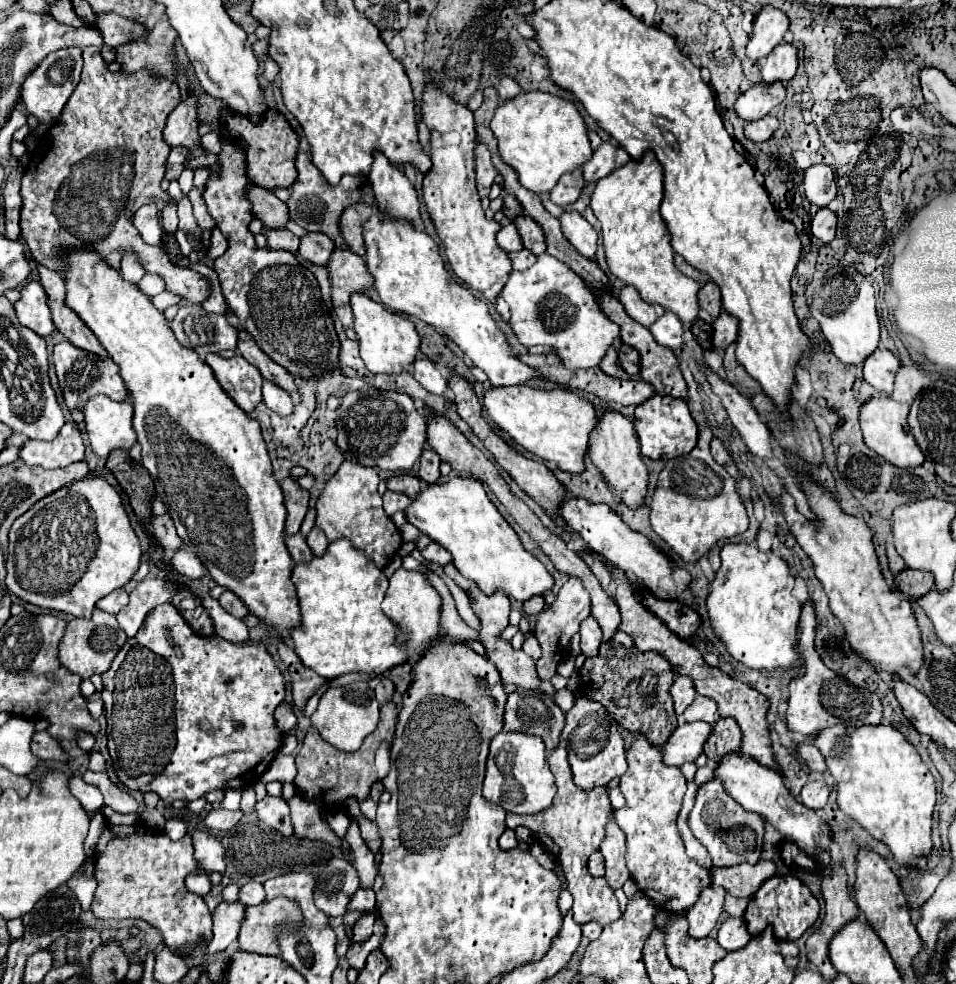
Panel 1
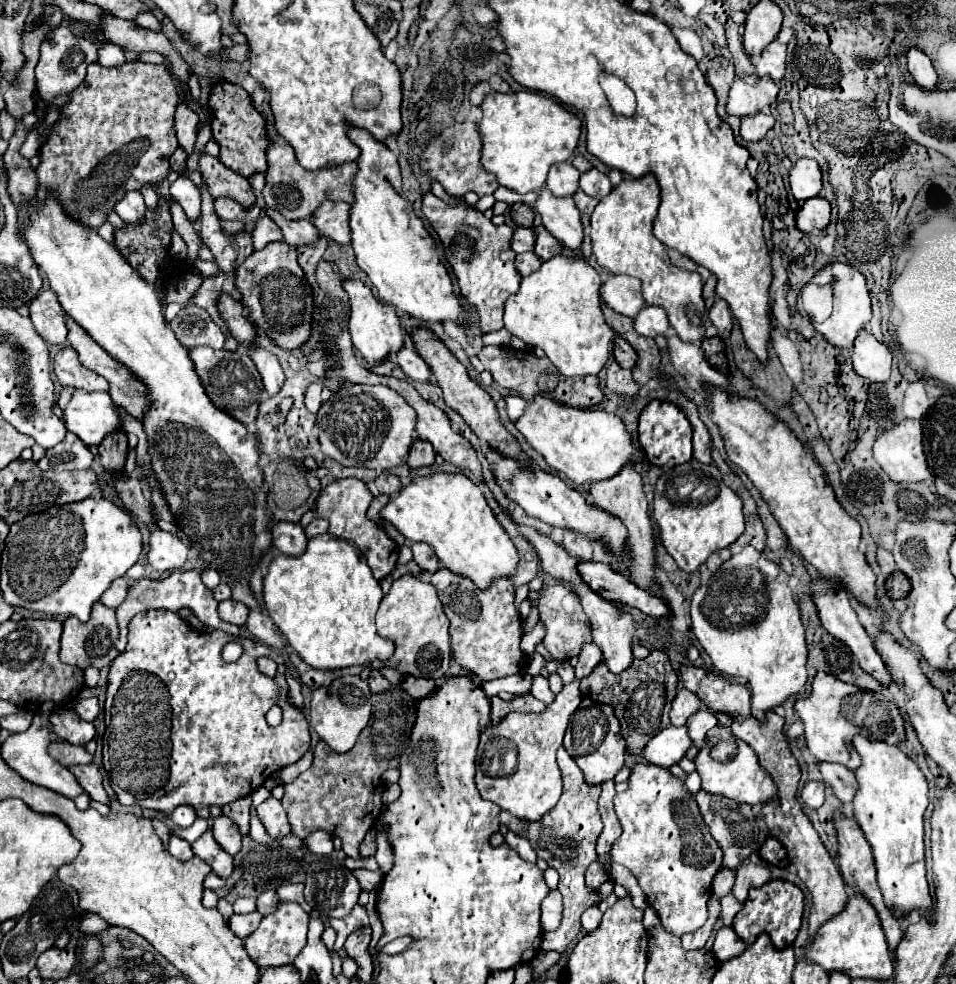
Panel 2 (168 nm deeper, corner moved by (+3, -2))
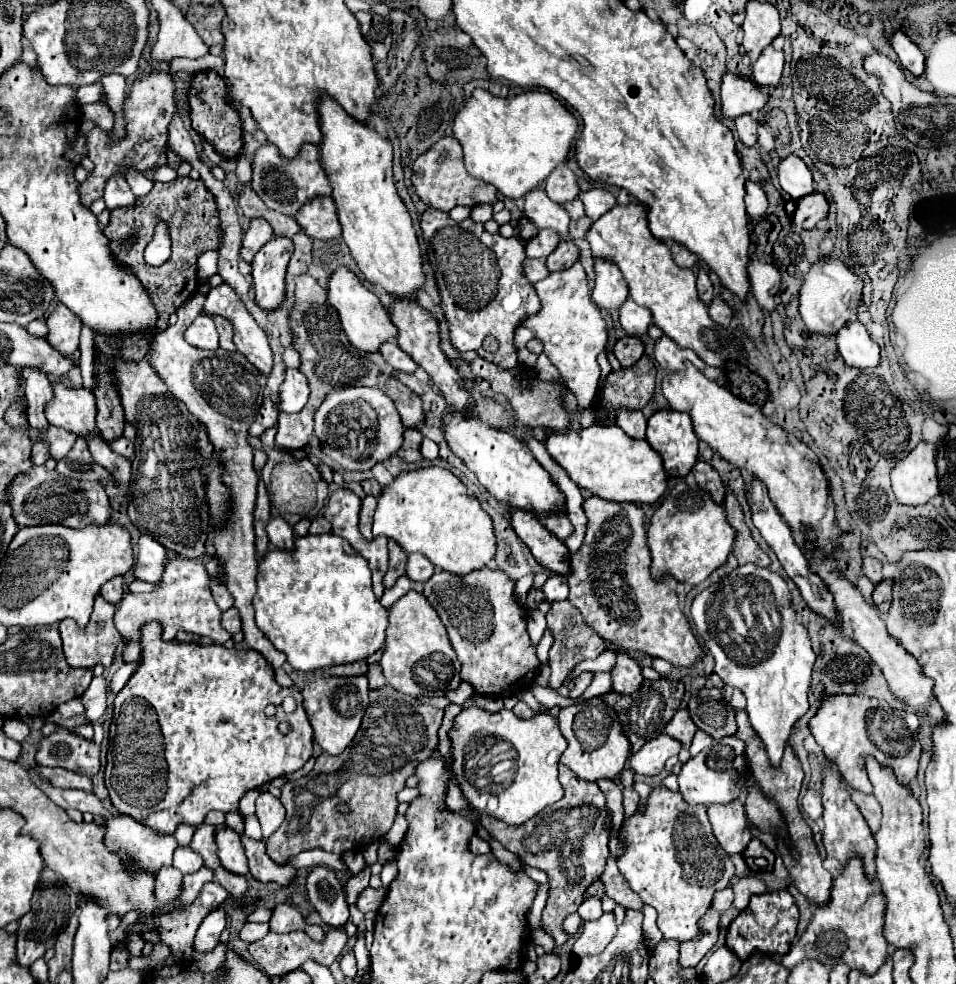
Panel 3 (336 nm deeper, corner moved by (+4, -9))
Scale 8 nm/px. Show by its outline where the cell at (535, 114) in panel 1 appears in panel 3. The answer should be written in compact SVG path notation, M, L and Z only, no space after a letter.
M476 88L470 100L456 112L454 138L464 148L464 166L470 176L494 184L506 198L526 198L524 216L536 228L552 228L562 240L568 236L570 216L560 204L554 204L544 190L536 188L548 174L566 160L570 142L578 130L576 118L550 92L522 92L514 98L500 98L488 90Z

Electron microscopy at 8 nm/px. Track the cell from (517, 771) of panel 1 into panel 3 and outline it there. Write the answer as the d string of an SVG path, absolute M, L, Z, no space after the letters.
M464 708L448 732L452 740L452 770L458 788L472 808L480 814L490 814L506 824L518 826L536 816L544 806L558 802L564 796L564 790L558 782L558 760L566 750L568 742L558 728L558 720L550 714L538 714L530 720L520 720L512 710L502 712L482 712L482 708Z

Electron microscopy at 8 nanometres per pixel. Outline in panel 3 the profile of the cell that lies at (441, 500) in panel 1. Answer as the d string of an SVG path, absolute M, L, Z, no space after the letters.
M438 466L402 472L388 486L384 486L382 494L378 496L372 532L374 536L392 538L408 554L424 554L438 570L446 570L458 576L464 576L476 568L484 568L490 560L494 560L496 554L496 538L492 532L490 516L482 510L480 502L474 496L468 496L466 486L450 470Z

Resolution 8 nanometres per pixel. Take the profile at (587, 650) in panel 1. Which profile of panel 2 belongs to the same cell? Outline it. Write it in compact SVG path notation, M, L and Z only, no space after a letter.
M589 641L587 645L583 645L583 649L581 649L581 653L579 653L579 663L575 665L575 677L577 677L577 679L587 677L601 659L603 659L603 657L601 657L601 653L599 653L599 647L595 647L593 641Z

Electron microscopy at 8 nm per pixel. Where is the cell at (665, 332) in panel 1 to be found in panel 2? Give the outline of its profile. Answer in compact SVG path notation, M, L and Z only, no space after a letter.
M645 307L639 311L639 315L633 319L635 321L635 329L645 335L655 339L657 335L667 335L667 331L671 329L671 323L667 321L667 311L663 311L661 307Z

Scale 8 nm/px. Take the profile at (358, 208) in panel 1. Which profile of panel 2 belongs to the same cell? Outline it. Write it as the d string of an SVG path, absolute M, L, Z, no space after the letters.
M325 201L313 213L313 223L323 237L333 239L339 245L351 245L349 231L349 211L351 205L343 201Z

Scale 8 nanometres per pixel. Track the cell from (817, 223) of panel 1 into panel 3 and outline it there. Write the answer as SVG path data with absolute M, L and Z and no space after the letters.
M812 192L810 196L802 196L796 202L796 210L792 214L792 222L796 228L812 230L822 218L828 214L828 202L820 192Z

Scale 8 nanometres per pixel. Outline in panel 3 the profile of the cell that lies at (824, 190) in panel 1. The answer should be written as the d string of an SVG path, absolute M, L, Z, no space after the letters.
M794 154L786 156L778 164L778 180L784 192L788 192L794 200L814 192L814 180L808 166Z

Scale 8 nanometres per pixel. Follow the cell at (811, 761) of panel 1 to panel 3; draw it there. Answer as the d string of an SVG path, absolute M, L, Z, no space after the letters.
M852 790L852 802L860 808L860 812L866 818L870 830L878 832L880 820L882 820L882 810L880 810L880 804L876 802L876 798L872 794L864 794L864 792Z

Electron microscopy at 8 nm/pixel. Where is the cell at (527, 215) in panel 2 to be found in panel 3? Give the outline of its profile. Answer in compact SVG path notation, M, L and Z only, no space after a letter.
M522 218L520 222L518 222L518 236L522 238L522 240L530 240L530 238L534 238L538 234L538 230L536 230L536 226L528 220L528 218Z

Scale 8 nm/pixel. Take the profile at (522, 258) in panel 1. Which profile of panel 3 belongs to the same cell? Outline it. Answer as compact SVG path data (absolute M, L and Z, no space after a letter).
M526 258L524 260L524 272L526 272L526 278L532 284L536 284L538 280L542 280L542 278L546 278L550 274L548 268L546 268L546 258L536 258L536 260Z

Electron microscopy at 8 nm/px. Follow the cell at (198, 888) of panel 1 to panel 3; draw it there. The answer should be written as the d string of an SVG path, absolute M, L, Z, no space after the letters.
M222 908L218 910L212 910L204 922L200 924L198 932L196 932L196 938L194 938L194 952L196 954L208 954L212 952L218 942L220 942L220 934L222 930L226 928L226 914Z

